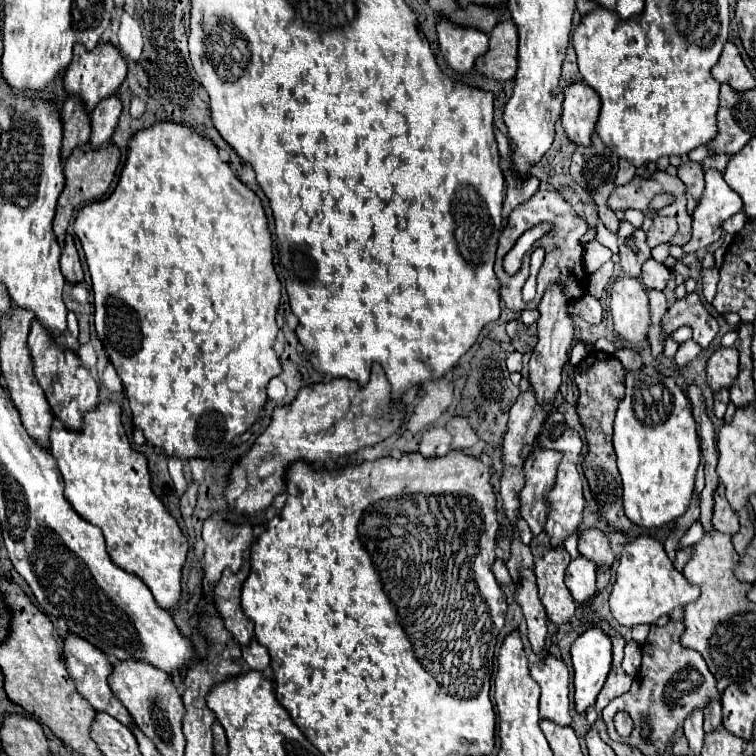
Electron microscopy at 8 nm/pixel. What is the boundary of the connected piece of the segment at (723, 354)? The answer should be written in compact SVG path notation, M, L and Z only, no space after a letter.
M720 346L706 364L708 386L718 392L720 388L730 388L738 376L738 352L736 348Z

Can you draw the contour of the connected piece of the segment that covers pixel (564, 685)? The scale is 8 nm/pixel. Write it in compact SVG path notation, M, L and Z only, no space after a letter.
M552 654L544 656L540 662L536 662L534 666L530 666L530 676L538 682L542 696L540 696L540 716L546 720L552 720L560 726L570 726L572 718L570 718L570 688L568 688L568 668L562 660L554 658Z

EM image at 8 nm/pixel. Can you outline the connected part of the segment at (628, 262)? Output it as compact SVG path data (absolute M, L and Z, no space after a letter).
M620 222L618 242L622 270L628 276L640 278L640 268L650 258L650 248L646 246L646 232L642 228L632 228L630 222Z

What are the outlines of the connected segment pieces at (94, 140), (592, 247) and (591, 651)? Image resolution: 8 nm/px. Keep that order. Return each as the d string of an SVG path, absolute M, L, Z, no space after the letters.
M112 94L110 98L102 100L94 112L92 112L92 136L90 136L90 144L94 148L100 148L104 142L108 144L112 138L112 132L116 130L118 118L122 112L122 102L118 98L118 94Z
M592 240L584 246L584 266L586 266L586 274L594 274L604 262L608 262L612 258L612 252L602 246L598 240Z
M588 626L572 644L574 664L574 700L576 712L584 714L594 706L612 664L612 642L594 626Z

